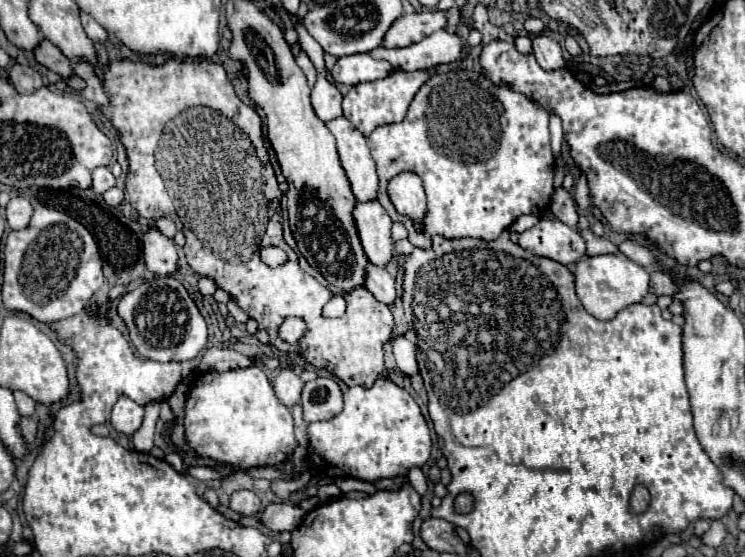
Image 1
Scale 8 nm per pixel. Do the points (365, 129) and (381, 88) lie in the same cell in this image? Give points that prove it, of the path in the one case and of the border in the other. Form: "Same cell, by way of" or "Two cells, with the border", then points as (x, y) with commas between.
Same cell, by way of (387, 100)

